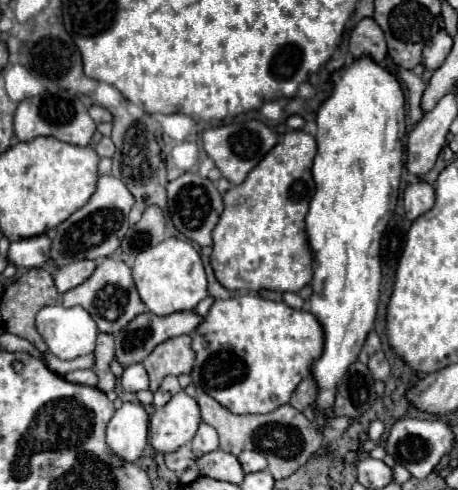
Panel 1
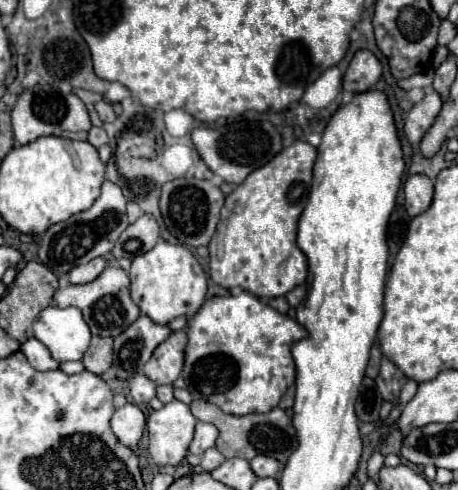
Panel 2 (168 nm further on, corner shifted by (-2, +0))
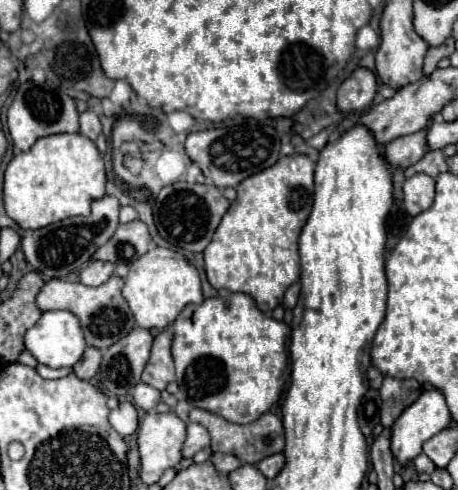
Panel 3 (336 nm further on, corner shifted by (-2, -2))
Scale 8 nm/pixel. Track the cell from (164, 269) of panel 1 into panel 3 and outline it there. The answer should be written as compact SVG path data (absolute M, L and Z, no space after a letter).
M153 246L147 254L135 258L129 266L129 274L125 278L123 296L129 302L129 308L133 312L133 318L137 326L141 328L167 328L179 312L187 304L201 304L203 292L201 292L201 280L197 268L181 254L173 252L169 248Z

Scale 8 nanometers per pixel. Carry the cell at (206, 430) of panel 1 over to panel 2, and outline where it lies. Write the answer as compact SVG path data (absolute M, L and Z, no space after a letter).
M197 422L195 426L195 438L189 446L191 454L203 454L207 448L215 446L215 440L219 438L219 430L213 424L207 422Z

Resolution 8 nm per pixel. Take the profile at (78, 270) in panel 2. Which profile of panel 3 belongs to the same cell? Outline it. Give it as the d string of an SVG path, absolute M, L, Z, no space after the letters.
M95 260L95 262L89 262L81 270L79 278L81 278L81 284L85 284L85 286L101 286L103 282L107 282L113 276L113 270L115 270L115 264Z

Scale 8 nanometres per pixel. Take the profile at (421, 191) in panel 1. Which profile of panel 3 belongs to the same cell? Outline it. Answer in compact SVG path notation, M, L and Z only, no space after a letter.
M415 174L415 176L405 180L403 192L405 192L405 198L403 198L405 210L411 216L417 216L423 210L427 210L431 206L431 202L433 202L435 178L427 176L427 174Z

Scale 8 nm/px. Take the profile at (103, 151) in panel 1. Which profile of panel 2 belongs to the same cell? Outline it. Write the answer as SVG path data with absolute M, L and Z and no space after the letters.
M91 128L91 132L89 132L89 142L95 146L95 148L101 148L103 144L107 144L109 142L109 138L107 138L107 132L103 130L103 128Z

